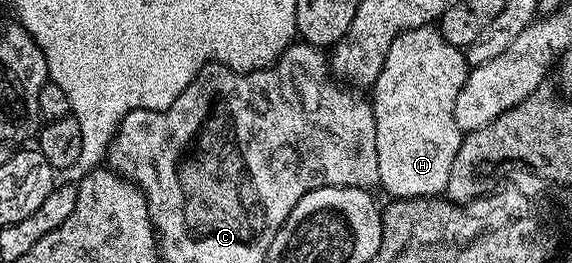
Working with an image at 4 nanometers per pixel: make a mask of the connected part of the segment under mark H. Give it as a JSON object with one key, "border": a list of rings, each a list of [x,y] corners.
{"border":[[[437,26],[417,27],[411,31],[400,33],[396,41],[392,41],[392,49],[388,49],[388,57],[384,57],[384,69],[380,69],[380,77],[376,77],[372,88],[372,106],[376,117],[376,161],[380,161],[380,187],[386,190],[388,196],[399,199],[412,199],[418,196],[441,196],[448,185],[448,173],[452,169],[452,160],[456,157],[456,149],[460,149],[464,132],[458,128],[454,116],[454,102],[464,89],[464,81],[468,74],[466,57],[463,48],[444,41],[441,31]]]}

